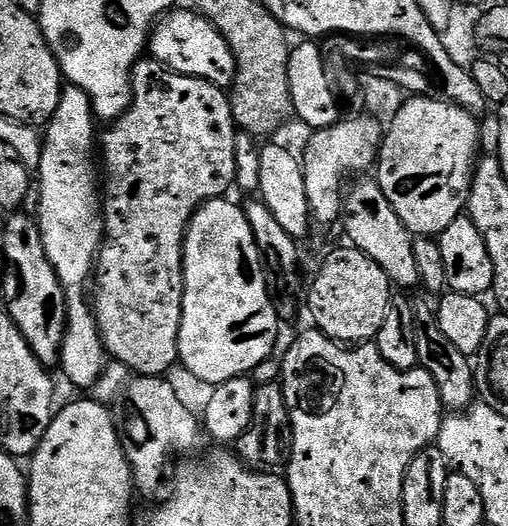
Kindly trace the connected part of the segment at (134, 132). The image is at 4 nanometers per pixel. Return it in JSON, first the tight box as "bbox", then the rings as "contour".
{"bbox":[94,61,238,376],"contour":[[[141,61],[136,64],[132,69],[132,103],[128,107],[128,110],[120,116],[119,119],[115,120],[111,124],[112,127],[108,132],[103,132],[102,135],[102,171],[108,174],[108,180],[105,178],[102,183],[102,210],[104,212],[104,241],[100,244],[100,253],[96,260],[96,265],[94,268],[94,314],[96,317],[96,324],[100,330],[100,340],[104,343],[105,352],[113,360],[122,362],[132,370],[133,372],[139,374],[152,374],[163,376],[166,371],[170,370],[172,366],[177,366],[178,360],[180,358],[180,350],[178,349],[178,337],[180,336],[180,322],[182,321],[182,301],[184,300],[184,233],[188,229],[188,223],[192,219],[192,215],[196,212],[197,207],[201,203],[209,200],[215,199],[217,197],[223,196],[225,194],[224,190],[229,186],[230,188],[236,182],[235,175],[235,159],[234,159],[234,145],[235,145],[235,135],[238,132],[238,124],[235,117],[232,115],[232,105],[229,96],[225,94],[221,88],[216,87],[212,83],[208,83],[206,79],[195,79],[186,75],[178,75],[169,73],[163,64],[155,61]]]}

